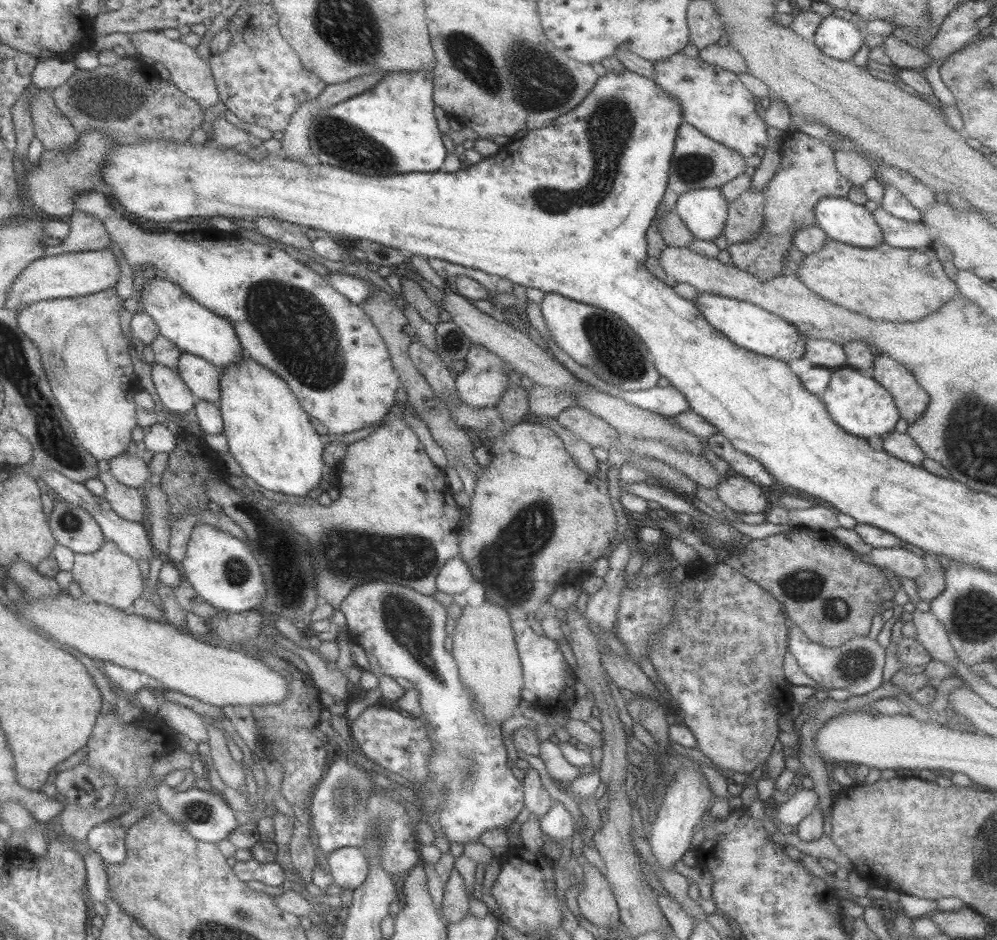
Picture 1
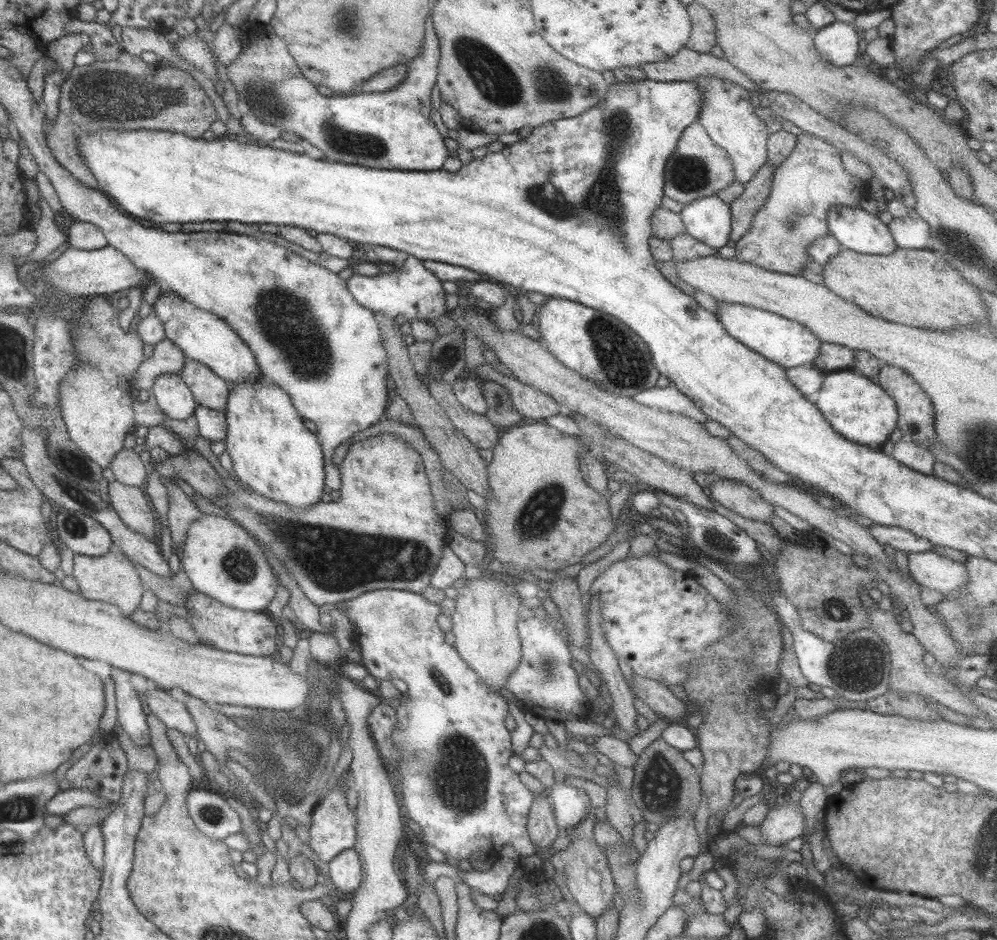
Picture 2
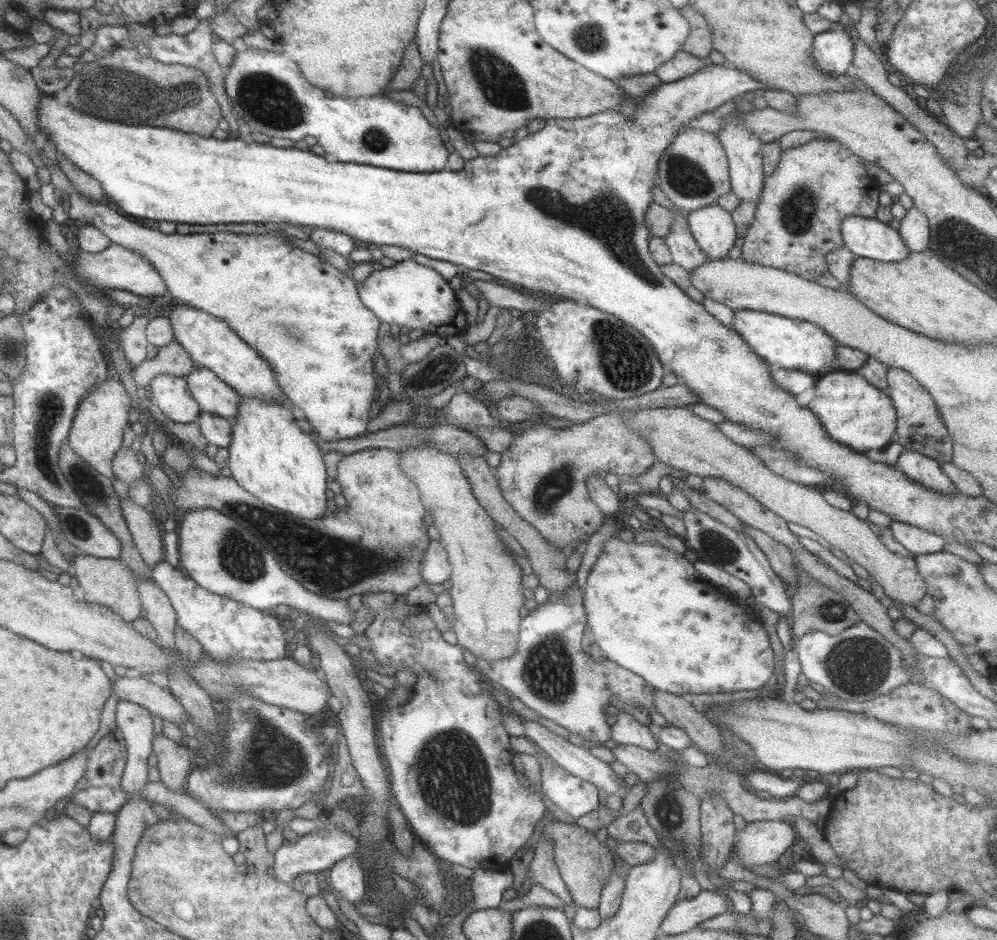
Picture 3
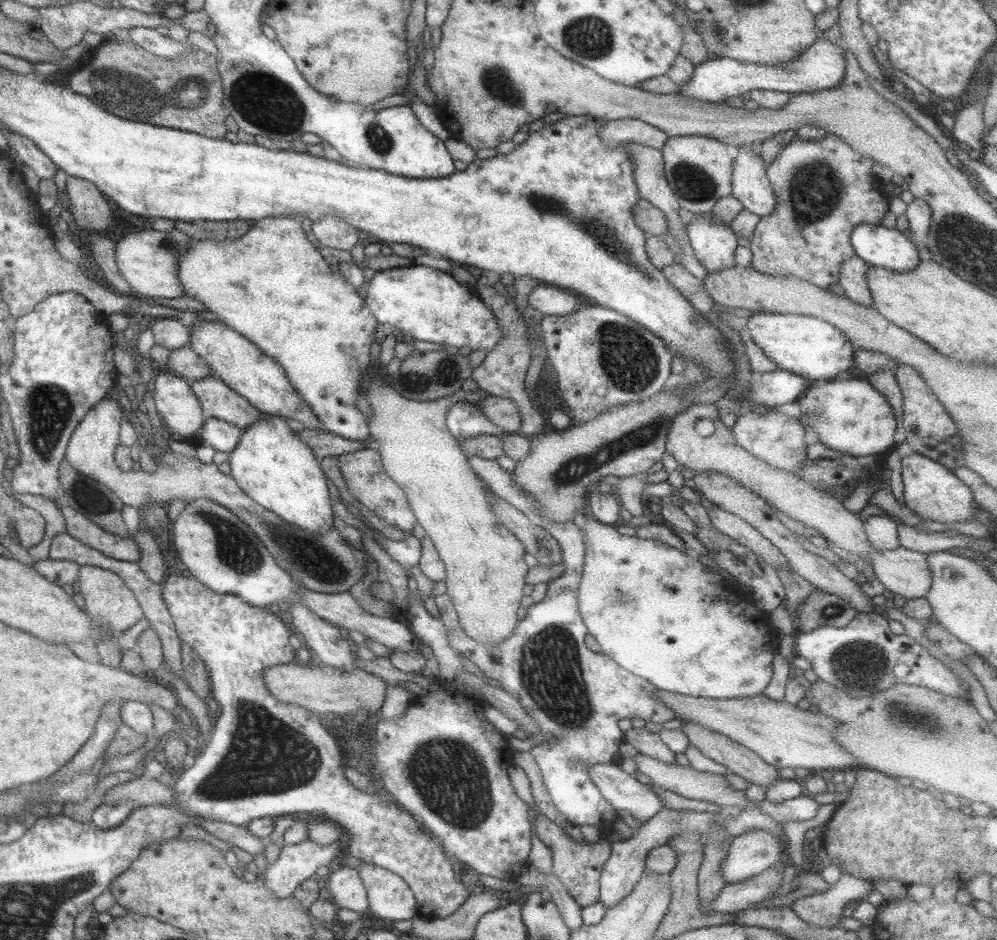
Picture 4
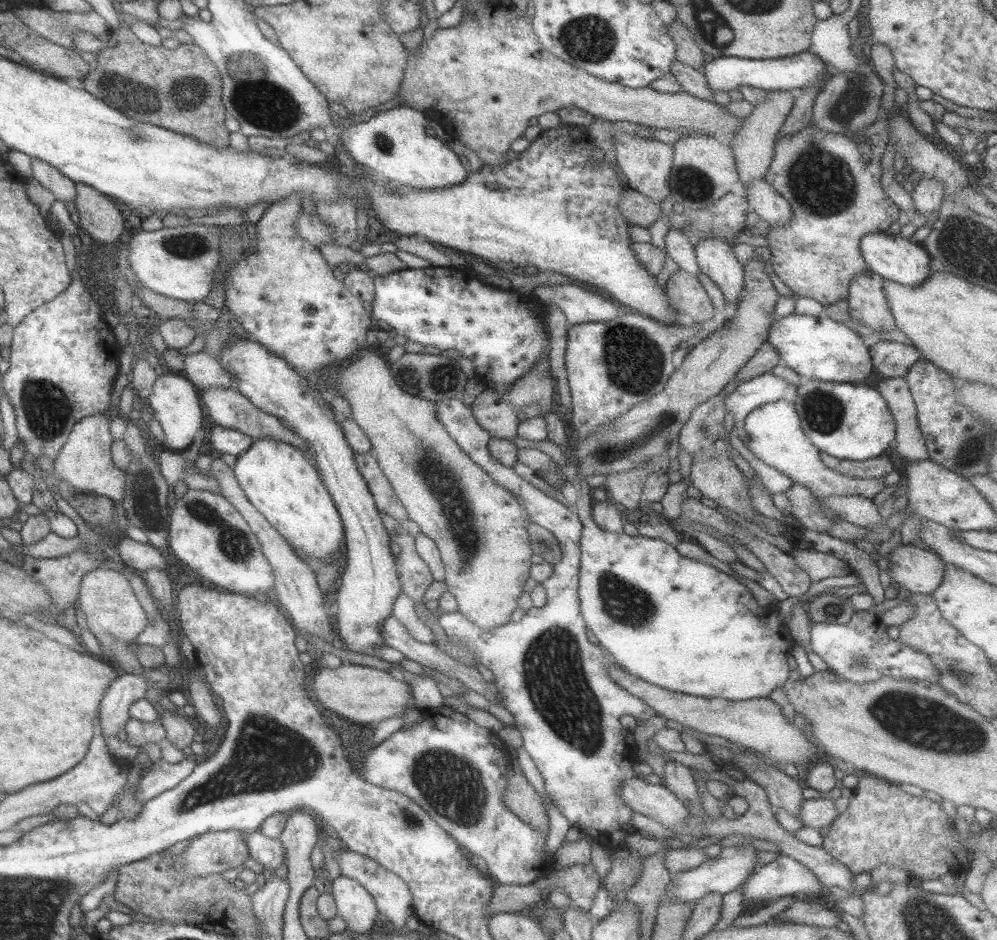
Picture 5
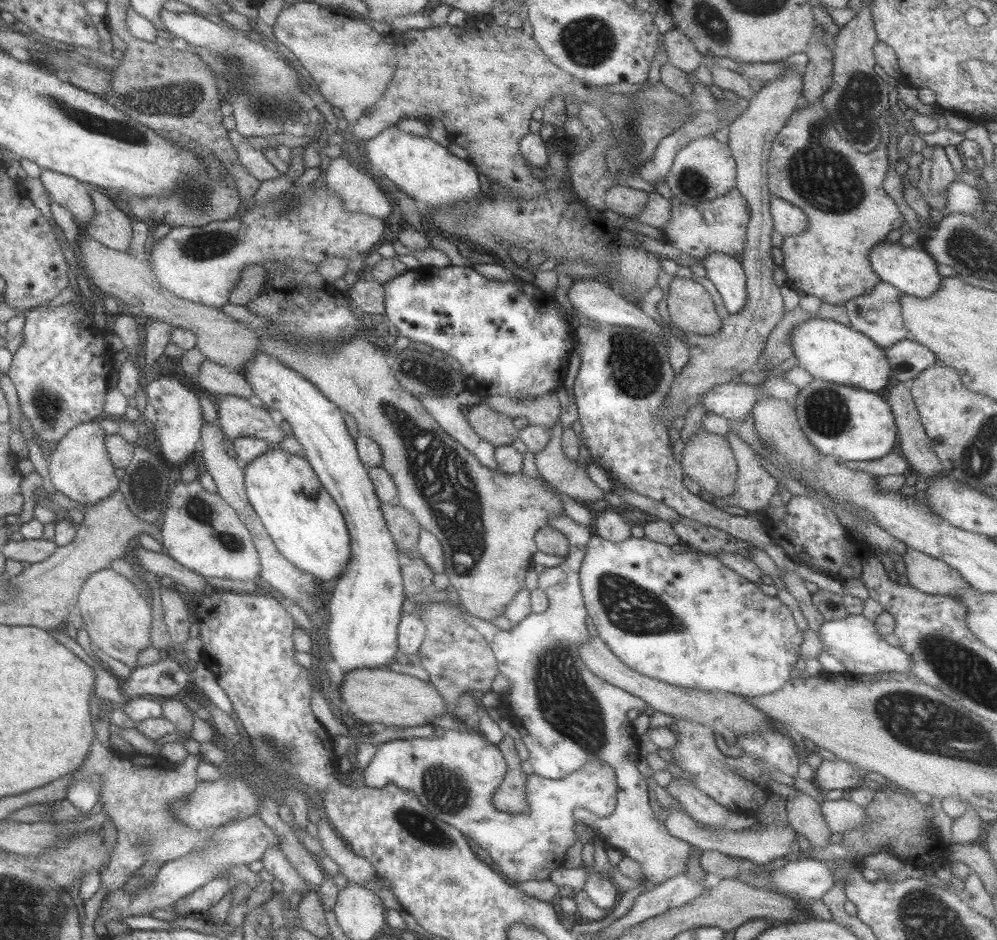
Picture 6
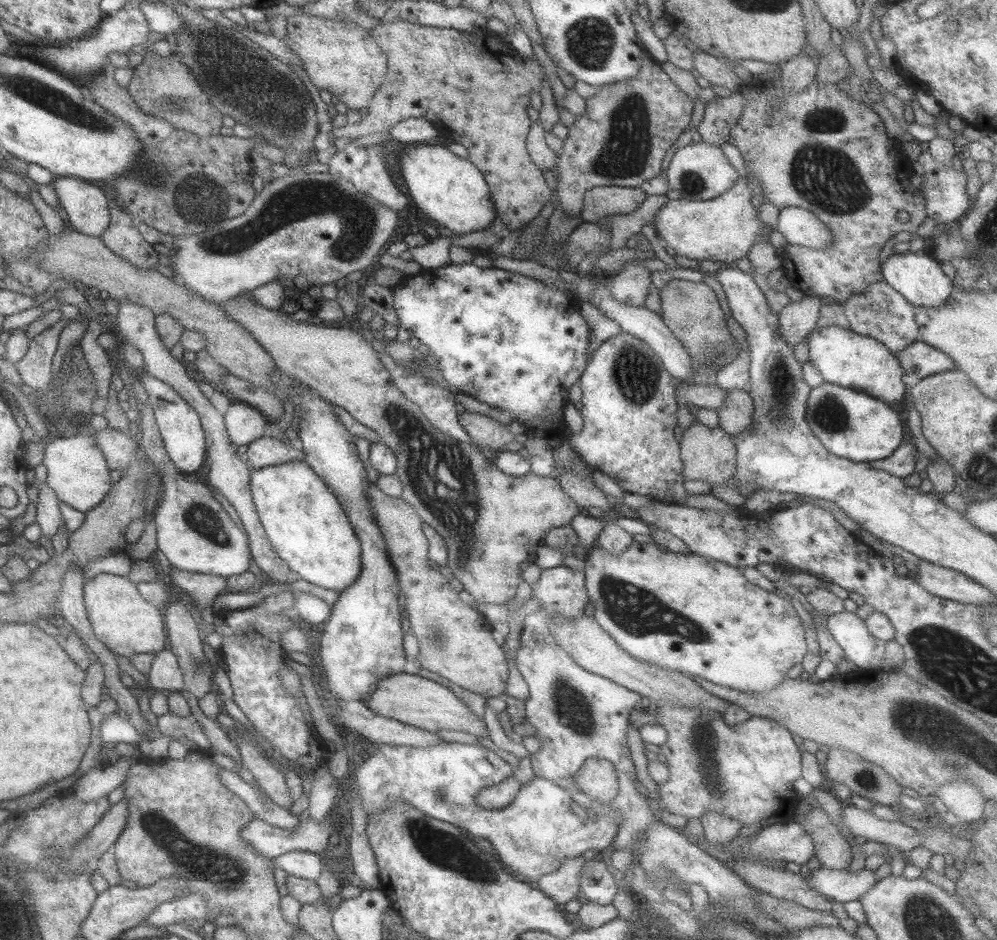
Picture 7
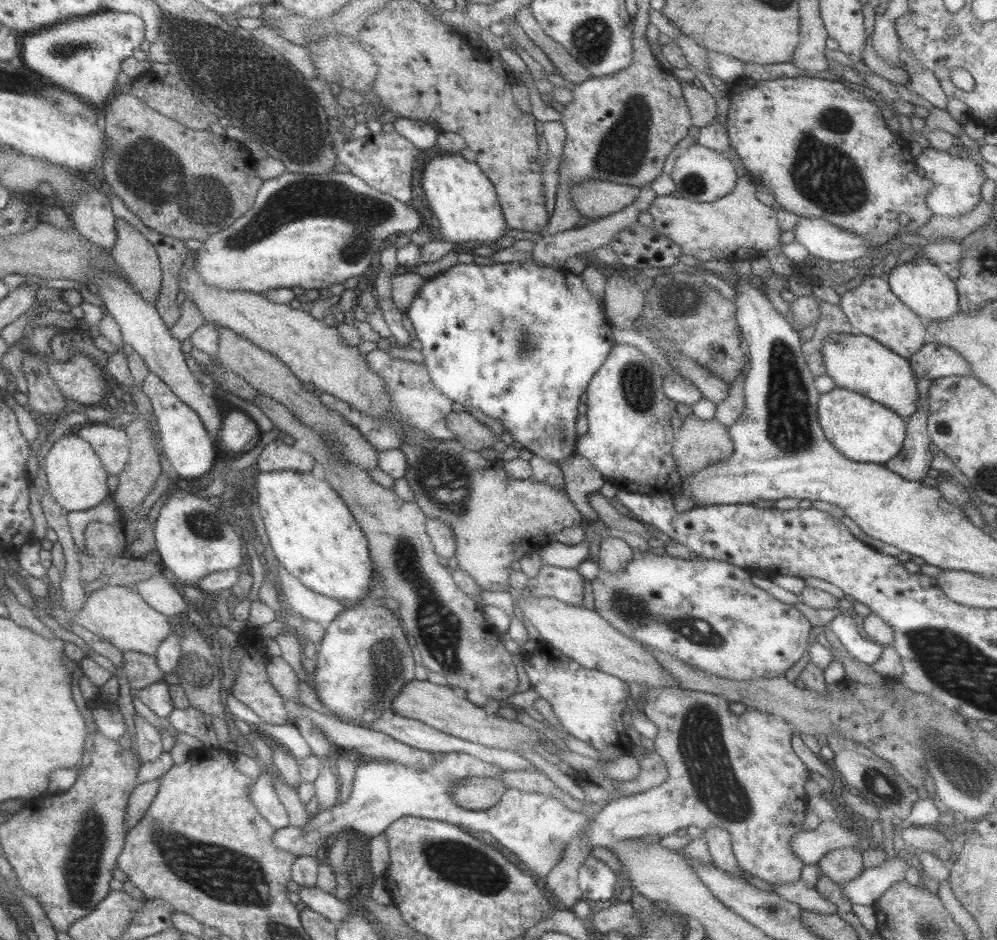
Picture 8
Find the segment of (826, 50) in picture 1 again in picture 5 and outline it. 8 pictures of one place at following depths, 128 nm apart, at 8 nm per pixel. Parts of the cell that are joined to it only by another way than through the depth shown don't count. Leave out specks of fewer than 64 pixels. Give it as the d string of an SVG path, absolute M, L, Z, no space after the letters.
M805 50L787 57L761 60L720 56L713 58L710 62L704 62L701 70L711 92L714 90L728 92L741 87L741 85L749 85L766 91L789 91L792 88L800 89L817 79L821 79L823 73L828 73L828 65L819 56L815 56L813 52Z

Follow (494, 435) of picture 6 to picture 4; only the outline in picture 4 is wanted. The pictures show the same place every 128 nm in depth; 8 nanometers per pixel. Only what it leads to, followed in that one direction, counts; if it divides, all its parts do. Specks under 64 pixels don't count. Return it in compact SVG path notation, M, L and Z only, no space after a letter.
M487 395L481 401L477 401L475 405L483 412L485 419L501 429L503 433L515 434L520 432L520 412L512 400Z

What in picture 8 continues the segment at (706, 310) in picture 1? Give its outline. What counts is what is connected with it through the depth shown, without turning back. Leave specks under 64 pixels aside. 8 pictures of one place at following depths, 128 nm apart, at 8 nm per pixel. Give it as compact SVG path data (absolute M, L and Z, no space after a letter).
M833 332L822 342L820 352L825 375L831 378L835 387L866 396L903 418L915 412L919 392L917 378L913 376L909 361L891 352L885 345L873 340L873 337Z

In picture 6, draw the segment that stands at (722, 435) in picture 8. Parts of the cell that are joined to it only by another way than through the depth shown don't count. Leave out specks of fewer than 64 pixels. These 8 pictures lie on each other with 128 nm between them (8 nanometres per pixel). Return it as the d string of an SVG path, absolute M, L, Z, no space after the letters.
M705 430L695 431L684 444L680 463L684 476L694 480L701 489L710 492L713 496L723 498L733 493L737 478L737 467L731 447L729 447L725 437L711 434Z

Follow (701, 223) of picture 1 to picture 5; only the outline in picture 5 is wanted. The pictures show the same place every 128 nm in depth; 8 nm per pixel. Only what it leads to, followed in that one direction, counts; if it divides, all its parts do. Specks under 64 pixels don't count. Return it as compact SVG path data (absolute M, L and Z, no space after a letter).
M705 238L705 240L699 240L694 246L699 271L719 288L725 302L729 302L729 304L735 303L737 294L744 289L744 267L735 259L731 247L731 244L727 244L725 240L719 240L719 238Z

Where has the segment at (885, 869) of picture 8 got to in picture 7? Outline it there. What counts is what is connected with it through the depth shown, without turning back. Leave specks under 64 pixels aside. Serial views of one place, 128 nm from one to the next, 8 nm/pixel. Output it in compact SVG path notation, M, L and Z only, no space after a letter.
M820 866L809 872L803 881L824 897L834 898L836 902L845 903L858 900L875 884L875 873L865 868L848 872L843 870L829 870Z

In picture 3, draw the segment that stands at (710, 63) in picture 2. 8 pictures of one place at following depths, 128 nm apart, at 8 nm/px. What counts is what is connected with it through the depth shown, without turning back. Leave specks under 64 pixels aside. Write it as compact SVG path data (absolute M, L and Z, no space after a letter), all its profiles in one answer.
M679 50L679 52L673 54L671 60L659 64L653 73L661 79L661 82L675 82L697 73L697 71L703 69L705 65L709 65L709 63L711 62L707 57L697 58L693 54Z

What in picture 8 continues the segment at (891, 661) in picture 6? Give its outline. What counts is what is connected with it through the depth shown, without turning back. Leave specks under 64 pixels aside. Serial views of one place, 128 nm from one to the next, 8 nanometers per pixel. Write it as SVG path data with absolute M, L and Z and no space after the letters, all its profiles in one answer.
M842 612L835 616L829 626L845 652L858 662L871 666L881 657L881 645L860 636L849 613Z

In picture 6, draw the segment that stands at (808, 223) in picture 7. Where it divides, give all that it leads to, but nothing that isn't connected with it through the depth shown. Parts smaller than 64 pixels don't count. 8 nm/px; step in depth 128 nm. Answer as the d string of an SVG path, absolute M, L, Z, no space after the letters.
M770 196L769 205L769 213L774 223L773 229L777 230L779 234L785 237L797 236L803 232L808 220L799 208L793 207L776 196Z

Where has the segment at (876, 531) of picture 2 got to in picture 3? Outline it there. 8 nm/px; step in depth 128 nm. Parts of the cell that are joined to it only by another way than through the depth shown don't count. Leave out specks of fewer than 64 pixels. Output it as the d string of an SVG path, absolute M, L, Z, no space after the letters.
M892 520L887 527L891 529L893 538L913 556L939 552L946 543L943 537L935 533L901 521Z

